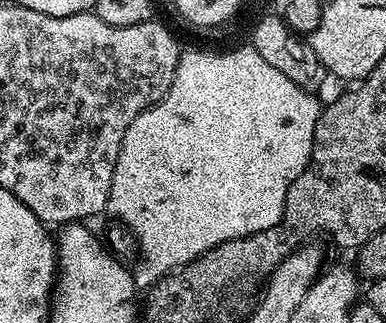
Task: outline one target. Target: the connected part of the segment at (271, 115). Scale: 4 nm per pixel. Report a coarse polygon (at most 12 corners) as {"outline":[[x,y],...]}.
{"outline":[[181,52],[107,212],[151,279],[284,217],[321,102]]}

